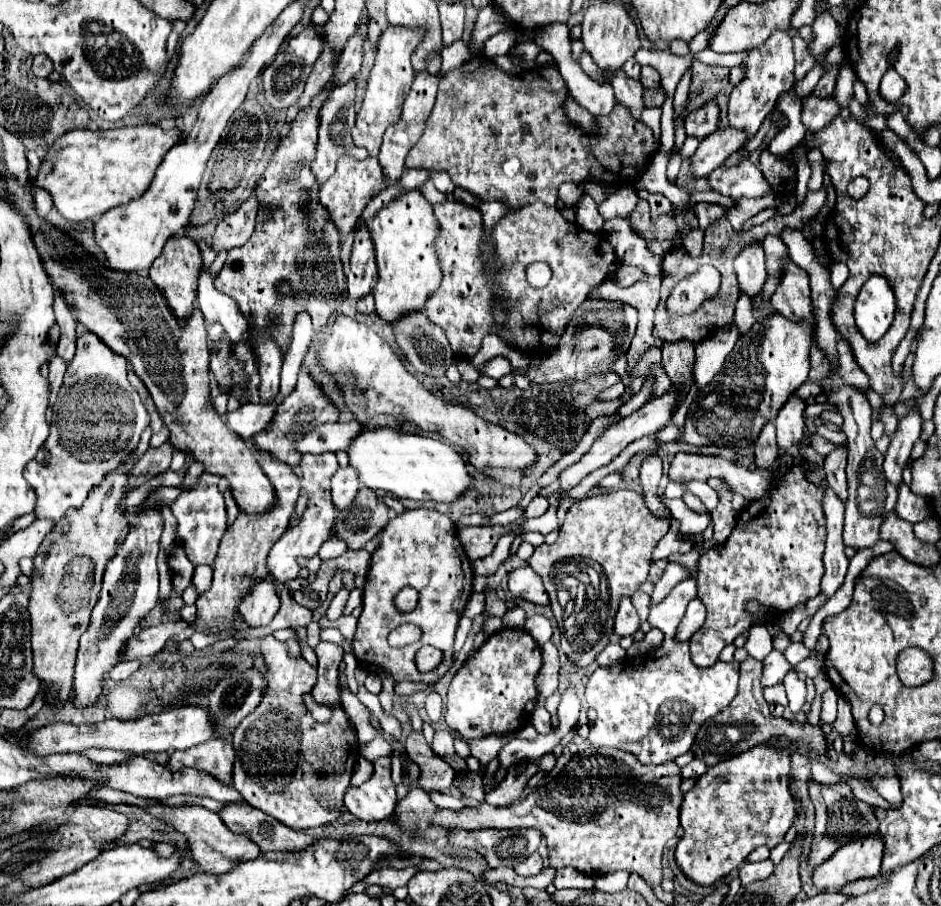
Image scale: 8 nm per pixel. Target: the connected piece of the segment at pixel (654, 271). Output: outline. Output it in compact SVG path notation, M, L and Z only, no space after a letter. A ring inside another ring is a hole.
M615 217L605 221L603 231L609 235L611 245L617 247L615 251L623 265L643 267L643 271L649 275L661 275L663 257L647 251L647 241L643 237L633 235L629 221L625 217Z

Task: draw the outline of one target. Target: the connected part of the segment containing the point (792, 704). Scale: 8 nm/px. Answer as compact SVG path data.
M794 670L785 675L783 679L783 685L787 689L787 697L789 697L789 709L793 713L801 711L803 703L805 703L805 681L801 681Z

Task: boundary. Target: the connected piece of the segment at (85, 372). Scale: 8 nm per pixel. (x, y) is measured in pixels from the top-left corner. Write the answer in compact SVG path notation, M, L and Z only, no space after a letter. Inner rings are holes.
M83 331L77 339L77 353L65 371L57 403L53 405L51 435L45 441L45 449L51 453L51 461L41 463L33 459L31 463L27 463L27 471L23 471L27 483L37 493L37 517L49 517L57 523L69 507L81 507L91 489L105 479L107 471L115 469L123 459L127 459L131 451L135 451L139 437L147 425L149 413L141 403L139 393L131 387L127 379L127 359L115 355L115 351L111 351L95 333Z

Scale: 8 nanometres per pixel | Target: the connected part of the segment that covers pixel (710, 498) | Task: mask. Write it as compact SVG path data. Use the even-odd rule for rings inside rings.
M691 481L691 483L687 483L685 487L687 487L687 491L691 491L693 495L697 495L697 497L705 503L705 507L707 507L709 511L713 511L713 509L717 507L717 503L719 503L719 493L717 493L715 489L711 489L707 483L703 483L703 481Z

